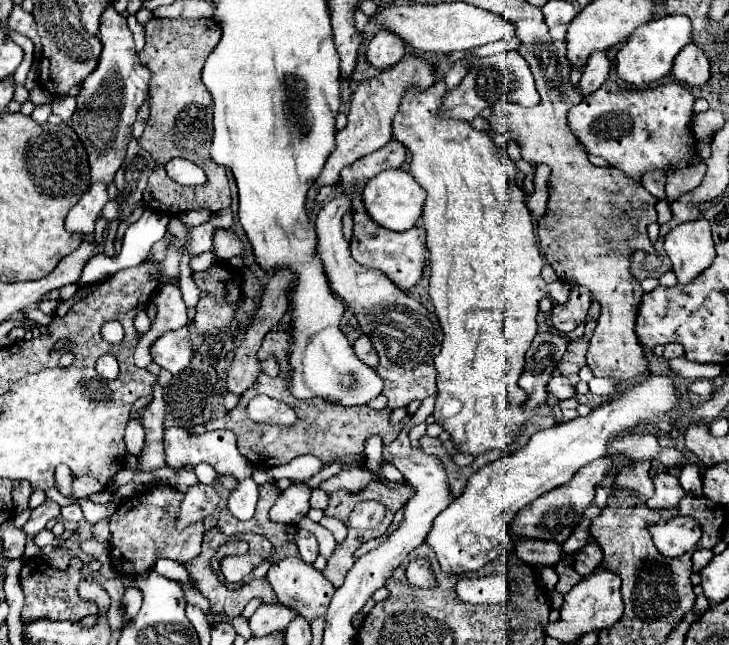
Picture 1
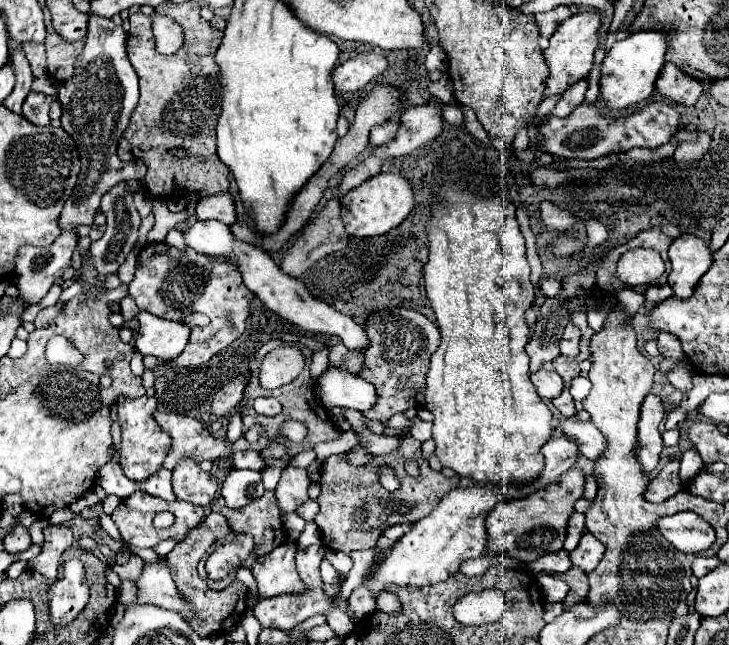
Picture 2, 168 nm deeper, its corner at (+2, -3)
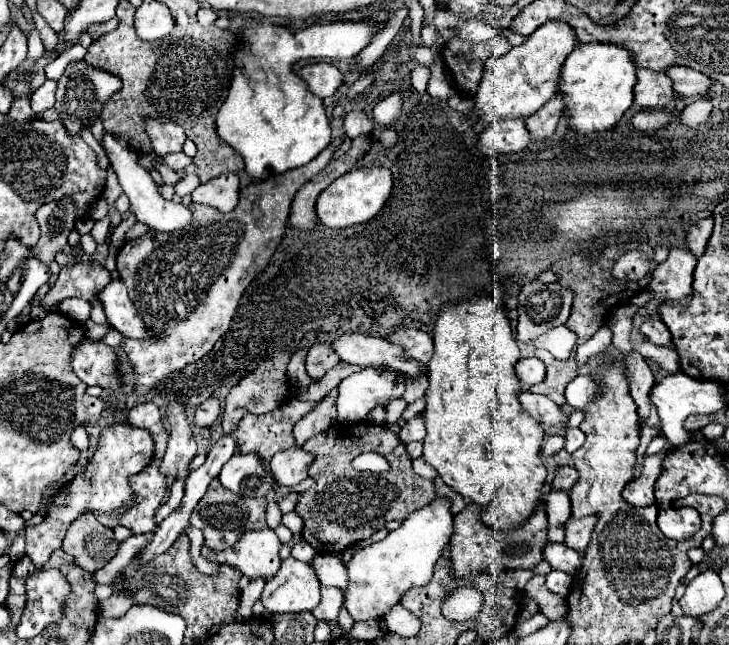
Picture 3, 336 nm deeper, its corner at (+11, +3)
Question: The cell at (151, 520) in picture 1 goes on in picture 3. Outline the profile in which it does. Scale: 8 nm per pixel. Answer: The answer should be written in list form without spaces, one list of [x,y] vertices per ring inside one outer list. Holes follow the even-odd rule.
[[[153,459],[141,473],[131,477],[135,491],[133,505],[119,517],[121,525],[133,529],[133,533],[149,533],[155,529],[155,511],[167,493],[167,479],[159,471],[161,459]]]

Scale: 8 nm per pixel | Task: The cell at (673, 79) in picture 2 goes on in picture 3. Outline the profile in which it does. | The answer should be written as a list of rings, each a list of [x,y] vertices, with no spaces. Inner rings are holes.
[[[637,69],[633,101],[643,109],[661,109],[675,99],[675,93],[671,89],[671,79],[663,71]]]

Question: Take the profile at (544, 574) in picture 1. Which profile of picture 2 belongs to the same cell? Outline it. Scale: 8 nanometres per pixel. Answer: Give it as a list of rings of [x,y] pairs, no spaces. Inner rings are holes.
[[[538,575],[538,585],[540,585],[540,589],[544,593],[544,599],[548,603],[558,603],[568,593],[566,583],[556,579],[556,577],[552,577],[552,575]]]

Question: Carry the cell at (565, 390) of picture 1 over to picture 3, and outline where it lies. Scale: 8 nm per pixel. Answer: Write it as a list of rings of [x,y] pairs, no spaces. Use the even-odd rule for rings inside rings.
[[[531,357],[531,359],[519,359],[515,363],[515,373],[519,377],[519,381],[529,387],[529,385],[535,385],[535,383],[541,383],[545,379],[545,365],[543,361],[539,361],[537,357]]]

